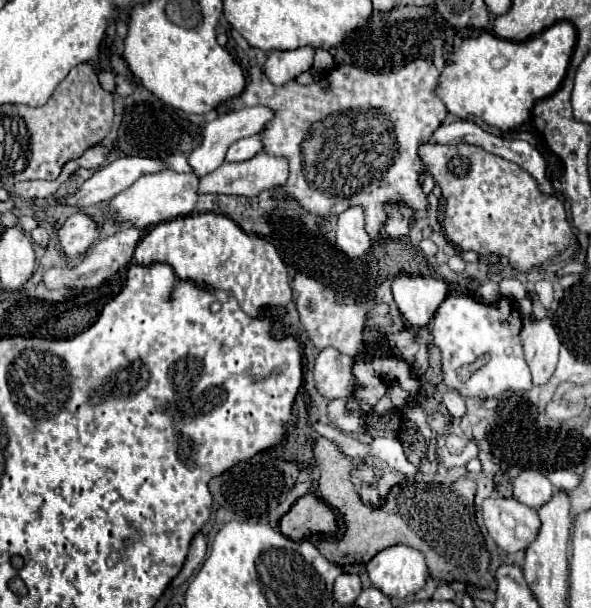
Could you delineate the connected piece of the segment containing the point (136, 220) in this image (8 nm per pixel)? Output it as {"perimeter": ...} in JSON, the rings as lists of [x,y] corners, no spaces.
{"perimeter":[[[164,169],[158,173],[142,175],[134,185],[130,185],[126,191],[118,193],[114,199],[108,201],[106,215],[114,223],[128,221],[134,227],[146,231],[158,223],[190,215],[198,201],[196,189],[198,189],[198,177],[194,173],[176,173],[172,169]]]}

